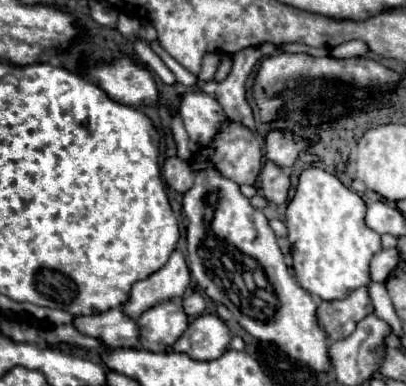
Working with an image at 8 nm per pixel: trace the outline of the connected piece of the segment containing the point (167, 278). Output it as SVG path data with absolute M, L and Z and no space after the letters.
M177 249L171 253L169 261L159 271L133 285L131 297L125 303L125 311L131 317L139 317L155 303L181 297L189 287L189 283L191 283L191 273L187 261L183 253Z

